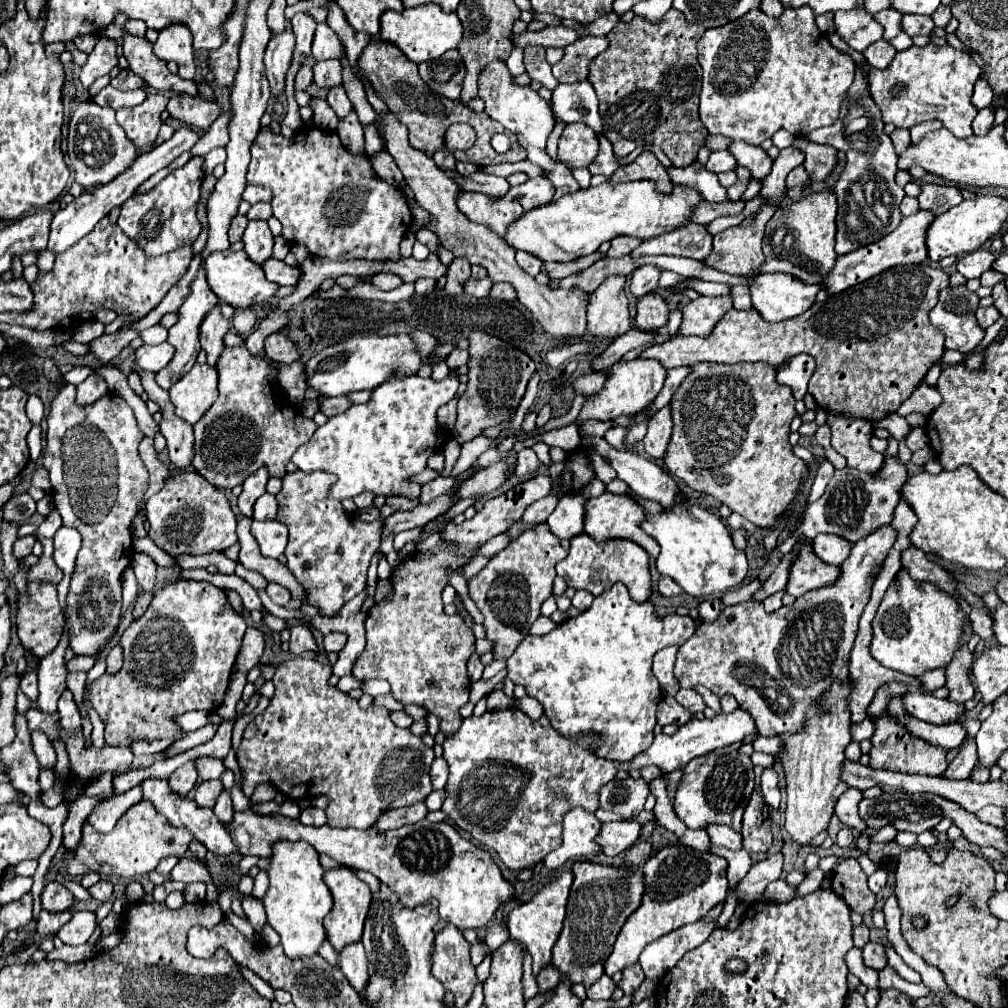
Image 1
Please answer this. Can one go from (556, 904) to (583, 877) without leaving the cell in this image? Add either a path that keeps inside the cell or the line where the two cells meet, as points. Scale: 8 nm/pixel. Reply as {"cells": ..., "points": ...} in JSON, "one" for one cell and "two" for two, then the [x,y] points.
{"cells":"two","points":[[551,964],[552,949],[562,932],[568,897],[574,880],[571,871]]}

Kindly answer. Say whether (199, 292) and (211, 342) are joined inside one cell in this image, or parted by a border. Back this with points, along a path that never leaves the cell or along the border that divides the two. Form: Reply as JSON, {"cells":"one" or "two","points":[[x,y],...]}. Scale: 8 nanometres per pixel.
{"cells":"two","points":[[202,350],[199,340],[200,323],[204,320],[206,313],[219,302]]}

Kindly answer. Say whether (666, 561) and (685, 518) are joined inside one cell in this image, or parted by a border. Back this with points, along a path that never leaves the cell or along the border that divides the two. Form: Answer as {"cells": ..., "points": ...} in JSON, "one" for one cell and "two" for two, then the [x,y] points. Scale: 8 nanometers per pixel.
{"cells":"one","points":[[679,547]]}

